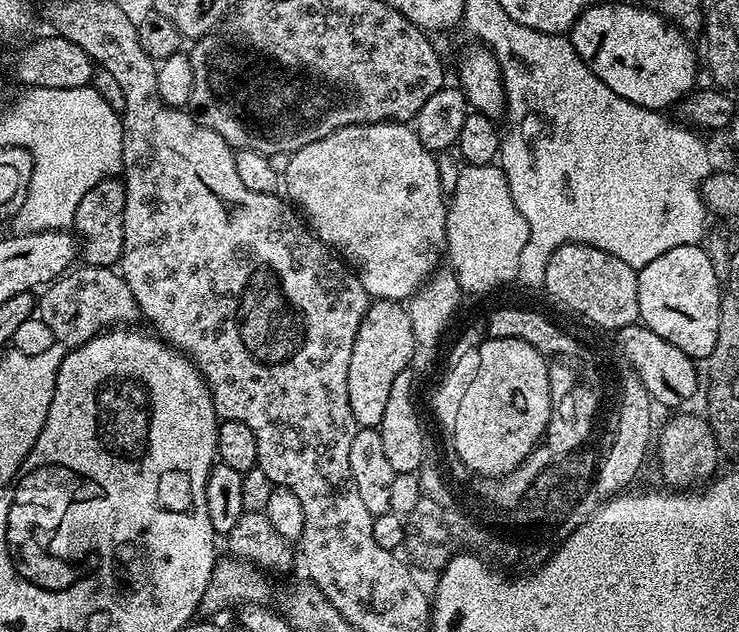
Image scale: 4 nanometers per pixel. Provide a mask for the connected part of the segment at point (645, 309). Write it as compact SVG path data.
M700 244L674 246L674 250L666 250L666 254L658 254L654 262L639 269L636 277L638 278L639 323L654 330L658 338L666 338L670 346L678 346L678 350L682 350L682 354L686 354L692 360L707 361L714 350L714 342L718 342L718 314L722 295L722 282L714 274L714 266L707 251Z

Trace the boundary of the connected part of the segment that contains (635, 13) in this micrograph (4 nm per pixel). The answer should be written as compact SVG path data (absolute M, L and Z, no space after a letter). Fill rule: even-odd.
M598 2L576 19L570 30L570 39L578 58L582 58L589 70L626 102L634 102L643 108L668 110L671 104L679 105L697 87L697 49L696 52L692 49L692 44L688 41L691 39L685 33L675 24L657 15L651 7L635 8L632 4Z

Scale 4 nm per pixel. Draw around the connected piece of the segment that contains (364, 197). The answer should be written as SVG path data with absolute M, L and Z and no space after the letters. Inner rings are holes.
M389 122L386 124L355 124L346 126L342 130L334 130L326 138L318 142L310 142L310 146L302 146L302 150L291 153L290 166L282 177L282 188L286 193L287 199L298 209L299 215L306 221L307 227L312 235L316 236L331 248L349 268L355 272L356 277L362 282L362 286L367 290L372 300L394 300L397 302L408 302L429 277L433 275L445 259L447 246L447 210L446 188L440 181L440 168L436 165L437 157L418 142L418 134L415 127L409 126L404 122Z

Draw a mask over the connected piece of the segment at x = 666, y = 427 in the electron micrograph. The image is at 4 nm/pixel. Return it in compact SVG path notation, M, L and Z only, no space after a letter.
M688 410L672 414L664 425L659 425L654 436L654 458L660 463L660 476L672 490L692 490L717 475L716 463L722 457L722 449L714 438L714 430L703 415L691 416Z

